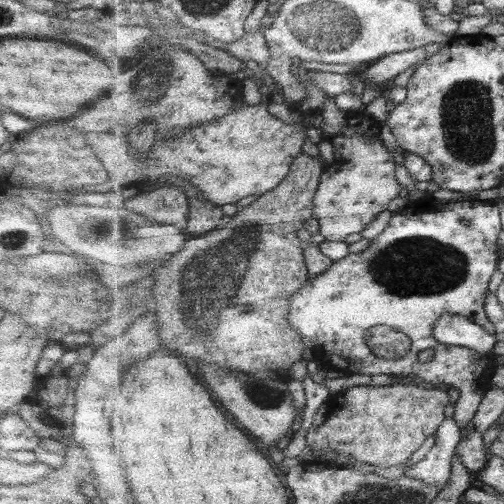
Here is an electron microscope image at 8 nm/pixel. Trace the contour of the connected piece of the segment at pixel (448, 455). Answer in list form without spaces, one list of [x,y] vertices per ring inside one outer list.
[[[450,417],[441,423],[435,434],[435,444],[422,461],[415,463],[404,472],[409,477],[417,477],[427,483],[443,487],[451,479],[453,458],[462,442],[459,423]]]

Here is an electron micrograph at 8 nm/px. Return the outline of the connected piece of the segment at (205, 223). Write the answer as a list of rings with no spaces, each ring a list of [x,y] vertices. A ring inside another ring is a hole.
[[[189,197],[189,222],[184,230],[201,236],[225,226],[223,218],[221,205]]]

